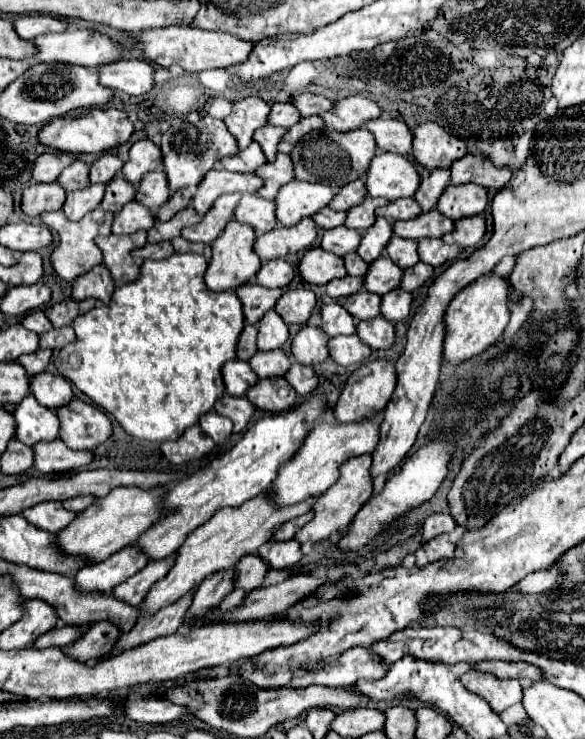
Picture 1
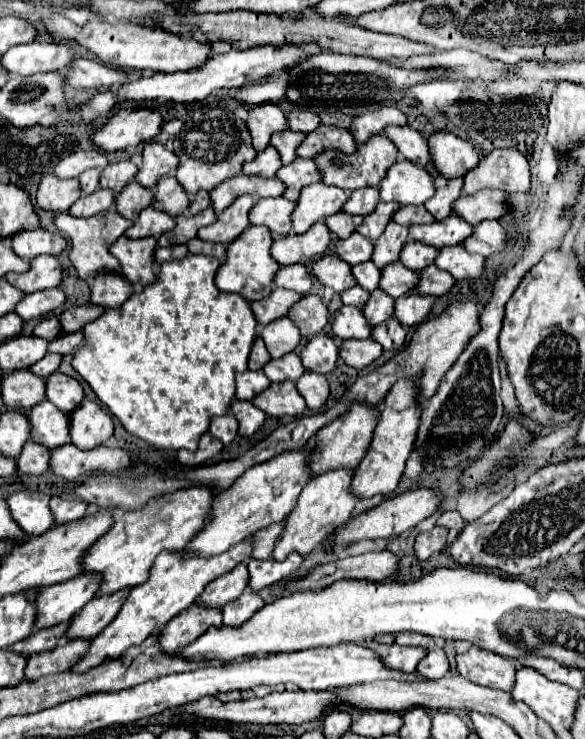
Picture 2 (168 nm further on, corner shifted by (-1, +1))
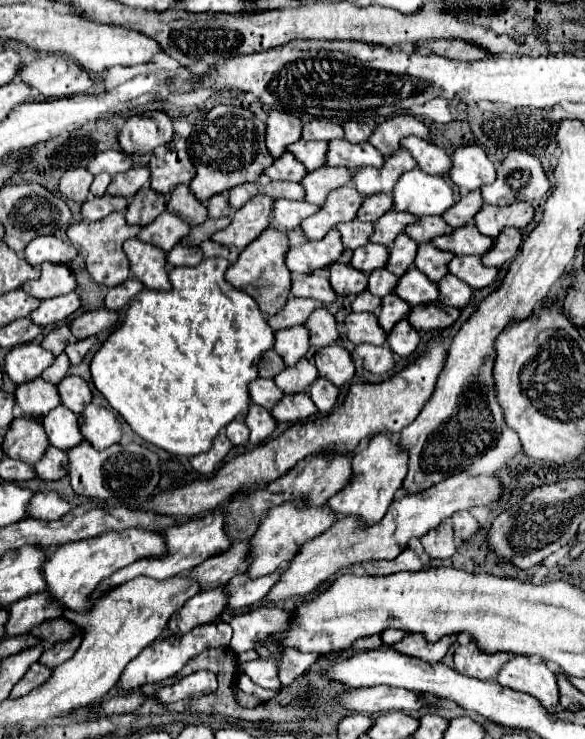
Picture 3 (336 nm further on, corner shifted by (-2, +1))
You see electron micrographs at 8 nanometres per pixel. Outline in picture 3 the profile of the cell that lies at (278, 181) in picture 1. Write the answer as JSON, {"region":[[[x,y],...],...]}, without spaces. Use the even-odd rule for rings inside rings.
{"region":[[[319,168],[315,172],[309,172],[303,178],[303,188],[307,192],[305,200],[311,204],[323,204],[325,198],[329,196],[329,192],[333,192],[335,188],[341,188],[345,184],[349,184],[353,180],[353,170],[349,168]]]}

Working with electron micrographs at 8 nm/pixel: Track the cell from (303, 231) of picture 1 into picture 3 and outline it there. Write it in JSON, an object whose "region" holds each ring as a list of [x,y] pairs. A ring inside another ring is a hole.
{"region":[[[331,230],[323,240],[309,240],[303,246],[291,248],[287,252],[287,268],[295,274],[311,274],[315,270],[329,268],[329,264],[339,260],[343,250],[339,232]]]}

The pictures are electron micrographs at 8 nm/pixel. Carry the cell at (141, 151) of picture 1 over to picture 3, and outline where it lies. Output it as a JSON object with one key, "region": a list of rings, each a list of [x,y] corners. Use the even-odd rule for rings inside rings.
{"region":[[[169,150],[165,156],[151,156],[151,188],[159,194],[169,194],[179,184],[189,184],[195,176],[195,166],[185,152]]]}

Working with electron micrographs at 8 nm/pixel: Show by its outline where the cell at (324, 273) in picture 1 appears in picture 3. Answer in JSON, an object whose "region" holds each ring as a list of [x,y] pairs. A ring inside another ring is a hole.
{"region":[[[331,264],[329,268],[329,282],[331,282],[331,288],[341,294],[341,296],[357,296],[357,292],[363,292],[367,290],[367,274],[355,270],[353,266],[349,264]]]}

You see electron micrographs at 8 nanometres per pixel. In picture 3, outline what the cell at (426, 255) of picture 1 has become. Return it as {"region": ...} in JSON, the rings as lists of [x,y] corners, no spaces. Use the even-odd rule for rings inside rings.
{"region":[[[455,256],[449,264],[449,272],[467,282],[475,290],[493,286],[493,282],[499,276],[499,270],[483,266],[479,256]]]}

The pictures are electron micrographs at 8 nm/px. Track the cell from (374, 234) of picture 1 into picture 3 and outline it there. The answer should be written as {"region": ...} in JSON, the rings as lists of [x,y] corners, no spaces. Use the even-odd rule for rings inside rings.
{"region":[[[399,234],[397,240],[393,242],[393,246],[389,248],[387,270],[393,272],[395,276],[403,276],[403,272],[407,272],[407,270],[413,268],[417,248],[419,246],[407,234]]]}

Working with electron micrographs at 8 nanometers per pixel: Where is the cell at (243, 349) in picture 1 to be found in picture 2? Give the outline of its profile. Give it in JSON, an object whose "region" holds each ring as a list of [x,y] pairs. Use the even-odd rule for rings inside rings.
{"region":[[[256,336],[254,344],[252,344],[252,352],[248,356],[248,368],[250,370],[260,370],[268,360],[270,360],[270,354],[264,346],[264,340],[260,336]]]}

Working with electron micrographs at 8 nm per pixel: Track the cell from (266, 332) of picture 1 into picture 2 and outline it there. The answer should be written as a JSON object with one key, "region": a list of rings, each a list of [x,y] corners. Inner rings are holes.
{"region":[[[286,316],[282,320],[274,320],[274,324],[264,326],[260,336],[266,342],[266,348],[272,358],[280,358],[280,356],[292,352],[300,342],[298,328]]]}

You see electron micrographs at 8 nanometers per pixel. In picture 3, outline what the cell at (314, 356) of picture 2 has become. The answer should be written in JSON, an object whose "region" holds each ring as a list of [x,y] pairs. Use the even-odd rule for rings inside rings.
{"region":[[[331,344],[323,350],[319,350],[315,354],[315,364],[317,364],[319,376],[331,380],[337,388],[345,386],[355,376],[355,366],[353,366],[351,354],[337,344]]]}

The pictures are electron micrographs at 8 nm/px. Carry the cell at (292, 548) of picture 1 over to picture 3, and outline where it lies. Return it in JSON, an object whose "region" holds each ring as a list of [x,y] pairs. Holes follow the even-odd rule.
{"region":[[[277,570],[271,576],[263,576],[257,580],[251,580],[245,574],[233,576],[225,586],[225,594],[227,594],[225,610],[227,612],[239,612],[239,610],[251,608],[253,604],[263,600],[267,596],[267,592],[273,588],[273,584],[279,580],[281,572],[283,570]]]}

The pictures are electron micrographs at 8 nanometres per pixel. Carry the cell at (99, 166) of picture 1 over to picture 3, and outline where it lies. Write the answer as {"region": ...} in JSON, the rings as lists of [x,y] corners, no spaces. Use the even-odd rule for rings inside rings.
{"region":[[[131,168],[123,174],[115,174],[107,192],[111,196],[131,198],[131,196],[135,196],[135,192],[147,188],[149,180],[151,180],[151,174],[147,168]]]}

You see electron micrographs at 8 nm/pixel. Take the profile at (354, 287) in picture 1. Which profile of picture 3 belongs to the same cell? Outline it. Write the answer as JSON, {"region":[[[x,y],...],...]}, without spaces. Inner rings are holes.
{"region":[[[361,292],[361,294],[357,294],[357,298],[355,298],[355,302],[353,302],[353,312],[373,312],[375,308],[379,308],[379,304],[381,304],[381,298],[377,298],[377,296],[371,296],[371,292]]]}

